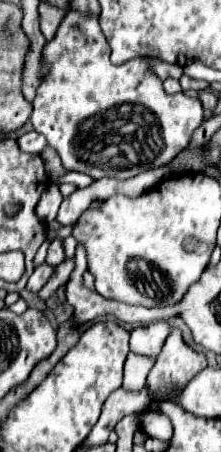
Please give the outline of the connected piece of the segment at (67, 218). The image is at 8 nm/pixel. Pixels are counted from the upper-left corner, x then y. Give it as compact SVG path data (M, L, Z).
M96 181L92 187L76 189L70 197L66 197L66 199L62 201L56 219L58 219L62 225L76 223L78 217L88 209L90 201L96 199L96 197L102 197L102 191L98 191L98 181Z

